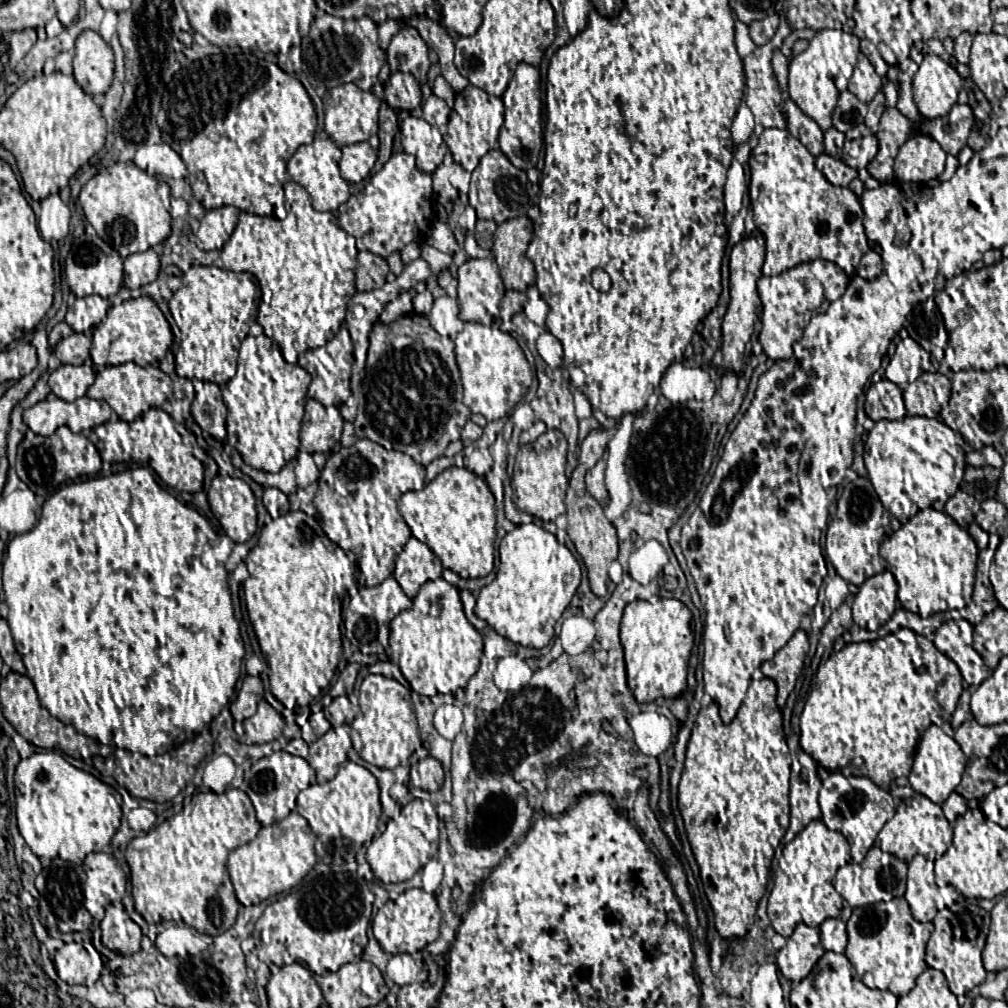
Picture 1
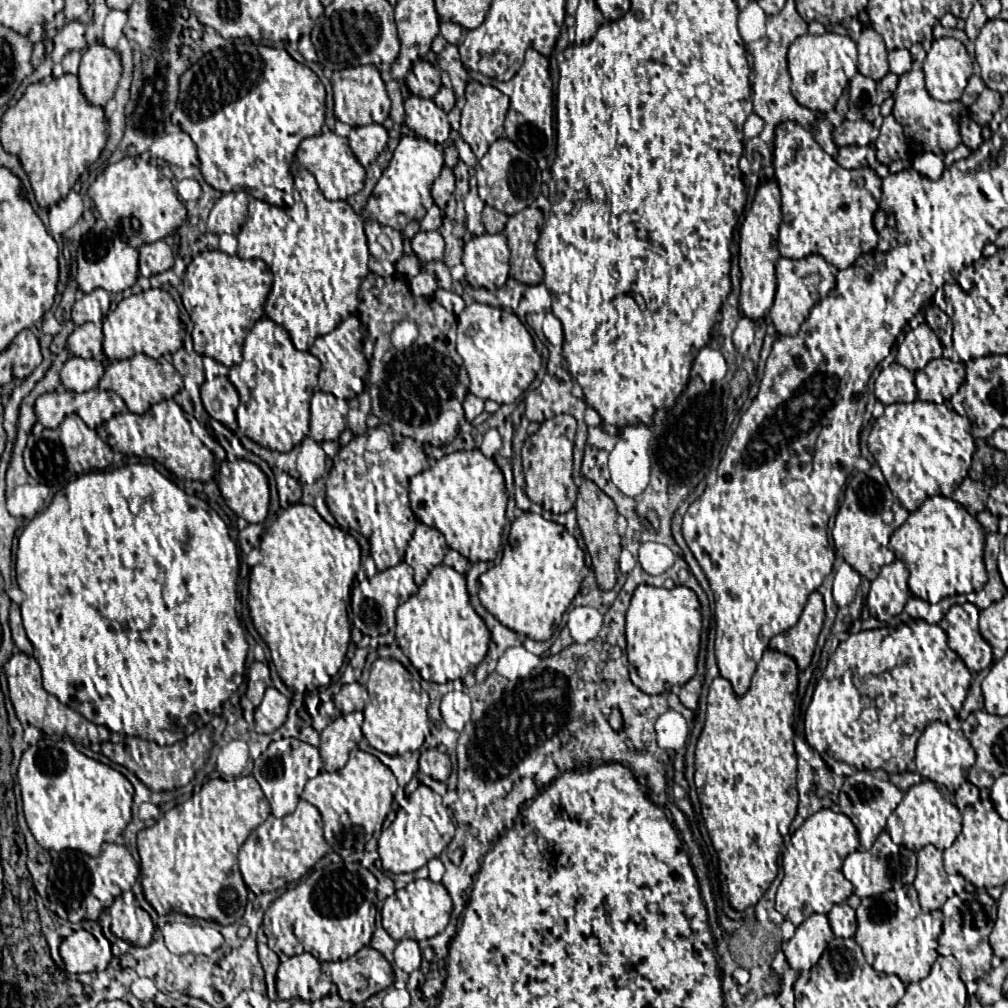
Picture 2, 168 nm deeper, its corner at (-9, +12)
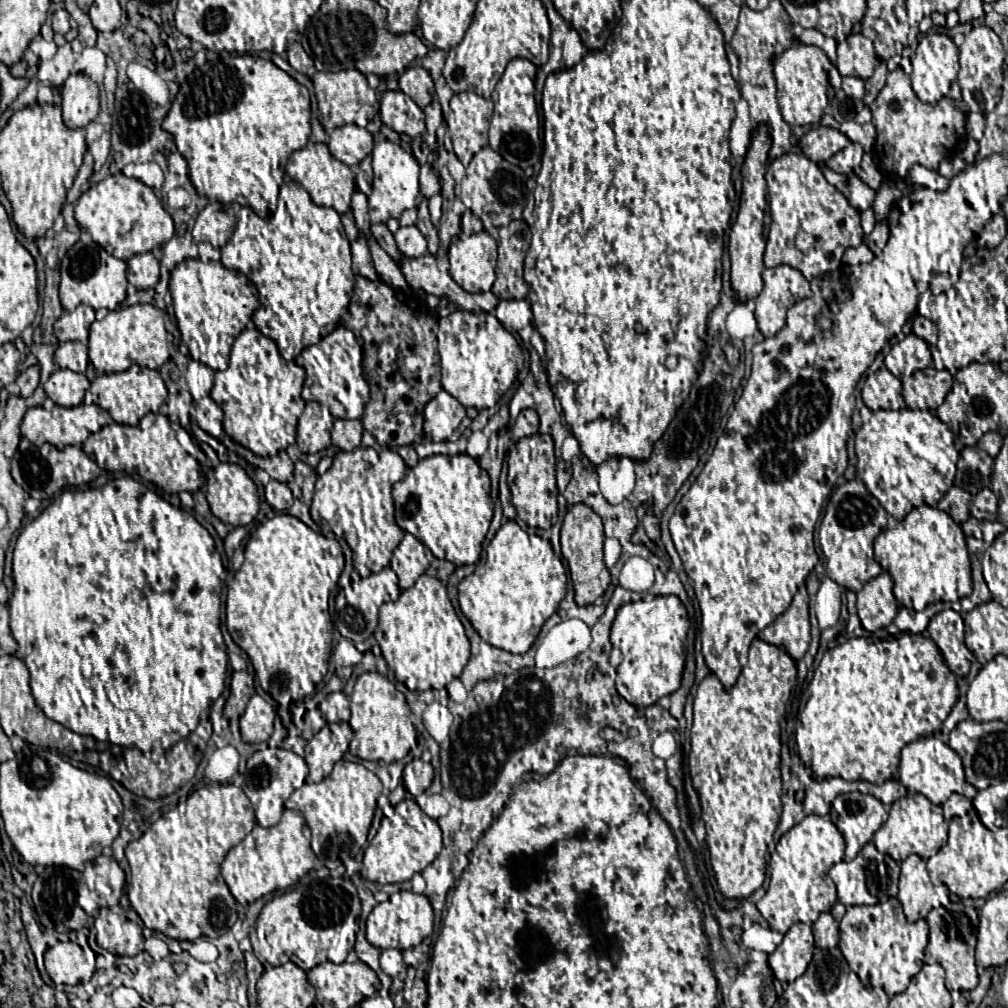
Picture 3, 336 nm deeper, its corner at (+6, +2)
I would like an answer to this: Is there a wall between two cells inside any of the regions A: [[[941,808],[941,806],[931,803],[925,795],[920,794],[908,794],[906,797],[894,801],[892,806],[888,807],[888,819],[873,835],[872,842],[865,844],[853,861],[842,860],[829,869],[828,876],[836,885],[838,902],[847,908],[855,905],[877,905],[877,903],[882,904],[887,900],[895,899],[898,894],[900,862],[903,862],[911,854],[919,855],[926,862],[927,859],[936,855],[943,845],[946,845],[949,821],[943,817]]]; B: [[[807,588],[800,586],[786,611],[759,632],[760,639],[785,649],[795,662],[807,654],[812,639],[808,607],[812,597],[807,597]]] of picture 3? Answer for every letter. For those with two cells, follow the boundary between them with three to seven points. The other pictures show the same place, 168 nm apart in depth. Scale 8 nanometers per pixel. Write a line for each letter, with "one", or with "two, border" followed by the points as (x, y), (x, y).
A: two, border (873, 842), (878, 850), (899, 862)
B: one

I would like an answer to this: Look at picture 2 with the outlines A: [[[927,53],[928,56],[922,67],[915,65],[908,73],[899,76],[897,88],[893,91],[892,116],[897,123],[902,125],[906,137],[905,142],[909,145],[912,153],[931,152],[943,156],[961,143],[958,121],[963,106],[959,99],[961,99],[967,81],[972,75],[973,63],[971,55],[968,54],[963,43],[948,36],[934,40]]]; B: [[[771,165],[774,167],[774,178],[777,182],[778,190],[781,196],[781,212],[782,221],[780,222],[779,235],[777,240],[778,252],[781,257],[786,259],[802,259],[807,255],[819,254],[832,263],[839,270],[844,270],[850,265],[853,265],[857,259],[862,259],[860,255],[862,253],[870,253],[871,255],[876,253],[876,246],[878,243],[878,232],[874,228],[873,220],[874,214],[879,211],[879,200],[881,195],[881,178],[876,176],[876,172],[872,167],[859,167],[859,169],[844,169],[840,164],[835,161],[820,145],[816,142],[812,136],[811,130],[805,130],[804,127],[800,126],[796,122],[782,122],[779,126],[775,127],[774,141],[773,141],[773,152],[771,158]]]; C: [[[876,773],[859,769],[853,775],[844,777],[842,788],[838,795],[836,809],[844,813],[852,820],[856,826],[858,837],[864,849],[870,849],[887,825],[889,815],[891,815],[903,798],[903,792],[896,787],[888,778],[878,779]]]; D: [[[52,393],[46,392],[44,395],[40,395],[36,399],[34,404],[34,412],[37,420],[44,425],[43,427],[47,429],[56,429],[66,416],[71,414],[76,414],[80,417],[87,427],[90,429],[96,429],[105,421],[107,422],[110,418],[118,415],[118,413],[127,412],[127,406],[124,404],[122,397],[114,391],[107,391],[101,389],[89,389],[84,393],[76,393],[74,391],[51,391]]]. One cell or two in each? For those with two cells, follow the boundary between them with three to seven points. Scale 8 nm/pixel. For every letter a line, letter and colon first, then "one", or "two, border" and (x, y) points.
A: two, border (922, 67), (925, 90), (933, 98), (942, 101), (958, 100)
B: one
C: one
D: one

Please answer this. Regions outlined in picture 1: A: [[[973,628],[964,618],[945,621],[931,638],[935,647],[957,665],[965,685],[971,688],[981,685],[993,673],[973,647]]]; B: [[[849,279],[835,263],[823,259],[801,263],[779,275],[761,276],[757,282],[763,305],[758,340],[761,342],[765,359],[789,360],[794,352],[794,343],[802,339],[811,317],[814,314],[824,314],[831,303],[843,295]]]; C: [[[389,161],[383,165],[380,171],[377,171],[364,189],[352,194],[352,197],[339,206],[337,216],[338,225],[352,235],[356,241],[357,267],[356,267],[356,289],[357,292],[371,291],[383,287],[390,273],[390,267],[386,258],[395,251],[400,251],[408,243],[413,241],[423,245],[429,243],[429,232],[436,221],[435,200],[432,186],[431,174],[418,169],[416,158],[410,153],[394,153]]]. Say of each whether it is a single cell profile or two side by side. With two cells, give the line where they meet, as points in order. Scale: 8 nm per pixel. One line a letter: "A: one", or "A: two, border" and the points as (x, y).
A: one
B: one
C: two, border (358, 251), (372, 251), (385, 258)

